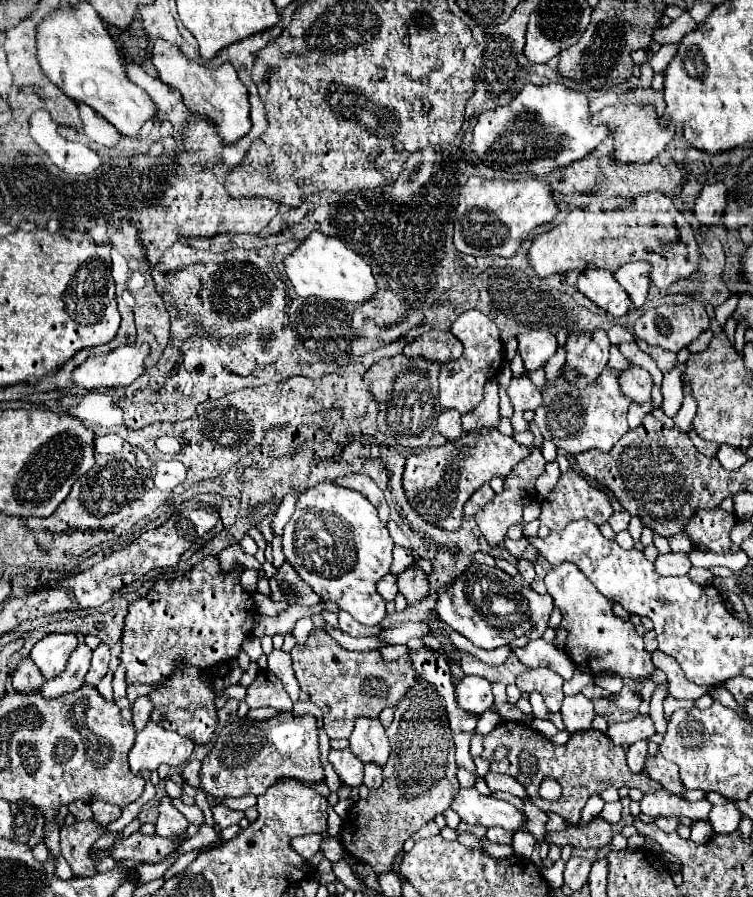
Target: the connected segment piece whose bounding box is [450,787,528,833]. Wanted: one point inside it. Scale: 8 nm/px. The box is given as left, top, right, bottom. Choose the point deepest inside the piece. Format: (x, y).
(476, 809)

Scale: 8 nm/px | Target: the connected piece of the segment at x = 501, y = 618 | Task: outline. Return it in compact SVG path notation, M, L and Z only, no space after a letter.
M470 565L448 589L438 589L436 597L436 617L482 649L508 645L522 635L530 639L542 637L552 609L554 599L548 593L538 595L534 589L516 583L508 573L488 565Z

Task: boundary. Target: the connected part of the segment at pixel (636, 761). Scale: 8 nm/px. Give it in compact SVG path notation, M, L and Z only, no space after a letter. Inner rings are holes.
M638 741L634 745L630 745L628 749L628 767L632 773L640 773L640 769L644 767L646 761L646 741Z

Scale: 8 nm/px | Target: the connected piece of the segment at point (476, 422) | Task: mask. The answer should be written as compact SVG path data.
M488 379L486 381L486 387L484 387L484 399L482 403L462 415L462 427L464 431L474 431L474 429L492 429L492 427L498 427L500 423L500 401L498 401L498 385L496 385L496 379Z

